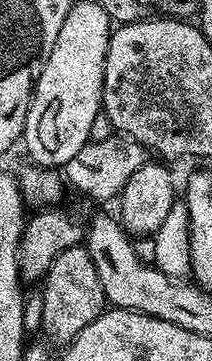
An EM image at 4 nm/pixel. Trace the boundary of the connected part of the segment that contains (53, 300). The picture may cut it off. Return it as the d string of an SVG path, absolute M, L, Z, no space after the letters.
M87 246L71 247L58 257L54 257L54 265L50 265L47 275L42 280L42 313L41 325L42 335L47 342L67 345L99 317L101 311L105 310L106 300L102 281L98 281L98 269L94 269L94 261L90 257Z

